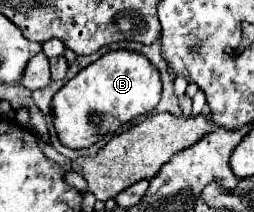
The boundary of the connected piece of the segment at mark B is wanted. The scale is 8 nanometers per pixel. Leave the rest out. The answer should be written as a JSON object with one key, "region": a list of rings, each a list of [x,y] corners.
{"region":[[[107,52],[75,78],[71,78],[51,100],[51,116],[57,136],[67,148],[89,148],[105,134],[113,134],[119,126],[151,112],[161,100],[159,72],[137,52]]]}

